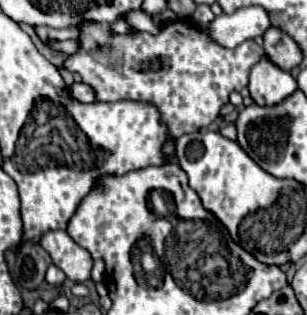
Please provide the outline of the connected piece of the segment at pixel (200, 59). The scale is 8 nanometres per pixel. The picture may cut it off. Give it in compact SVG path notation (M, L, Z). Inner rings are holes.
M186 19L162 27L160 35L156 37L146 31L140 31L136 35L112 35L102 25L84 25L80 31L82 51L66 59L66 69L82 75L82 81L94 89L96 101L152 101L162 113L162 121L168 125L168 131L174 139L184 133L196 133L202 127L208 127L218 117L220 107L228 103L228 95L248 85L248 73L260 61L260 47L252 39L240 43L234 49L226 49L210 41Z

